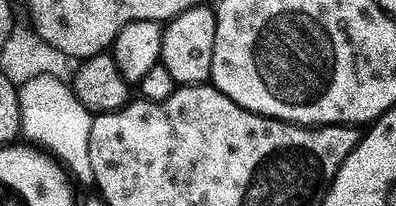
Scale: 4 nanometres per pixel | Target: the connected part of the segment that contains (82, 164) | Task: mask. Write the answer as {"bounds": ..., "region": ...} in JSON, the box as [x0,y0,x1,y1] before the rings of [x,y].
{"bounds":[18,74,95,187],"region":[[[52,74],[41,75],[22,87],[18,94],[22,137],[28,143],[49,151],[79,184],[94,187],[90,146],[95,116],[75,96],[72,87]]]}

